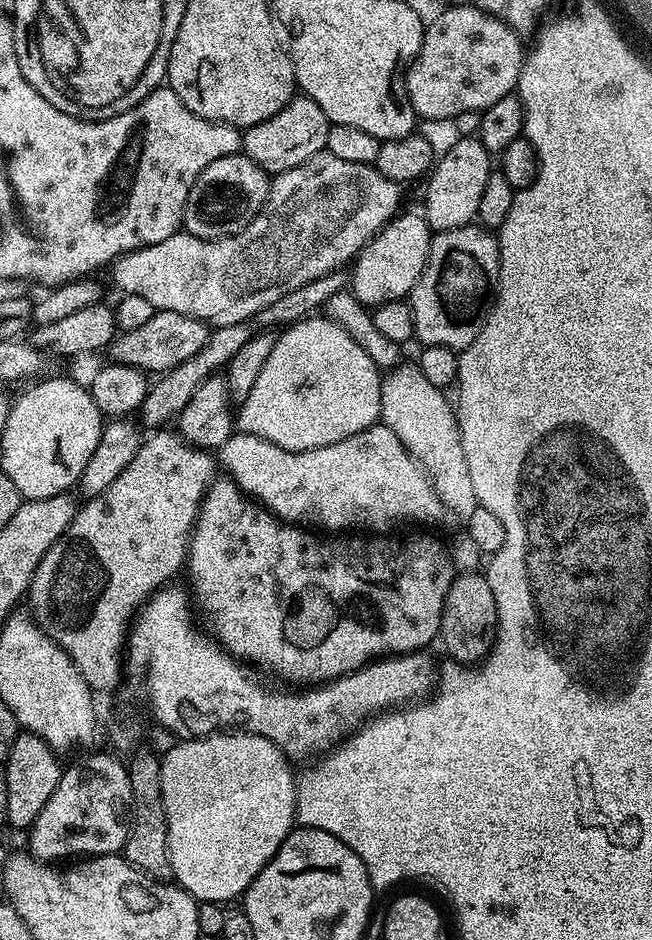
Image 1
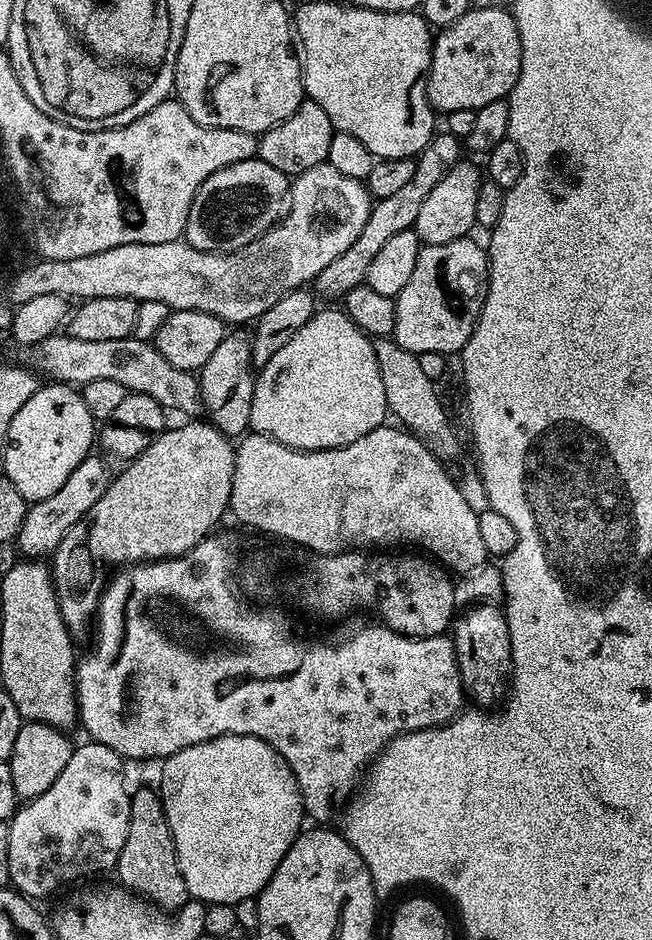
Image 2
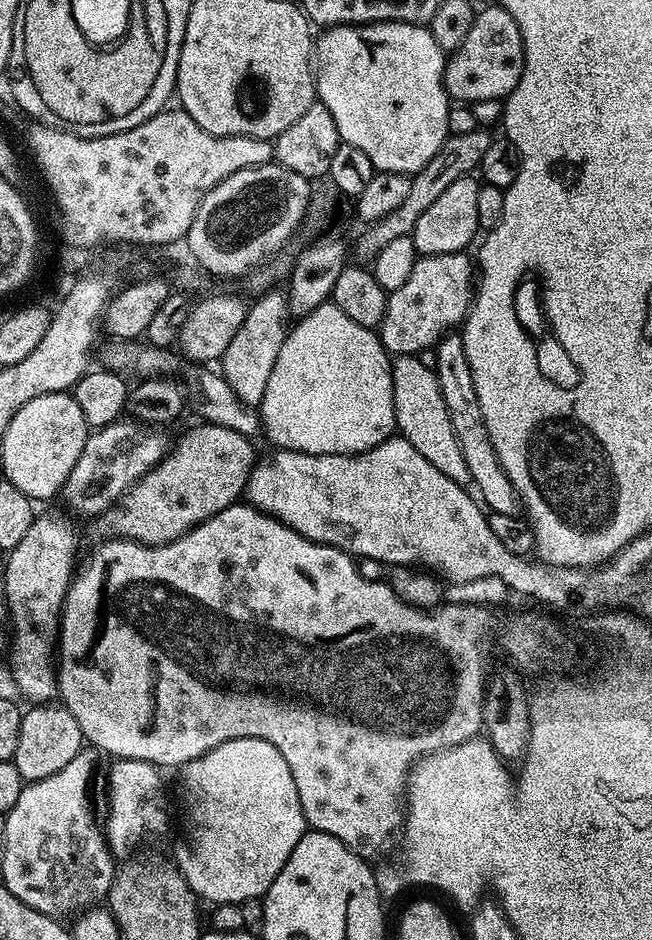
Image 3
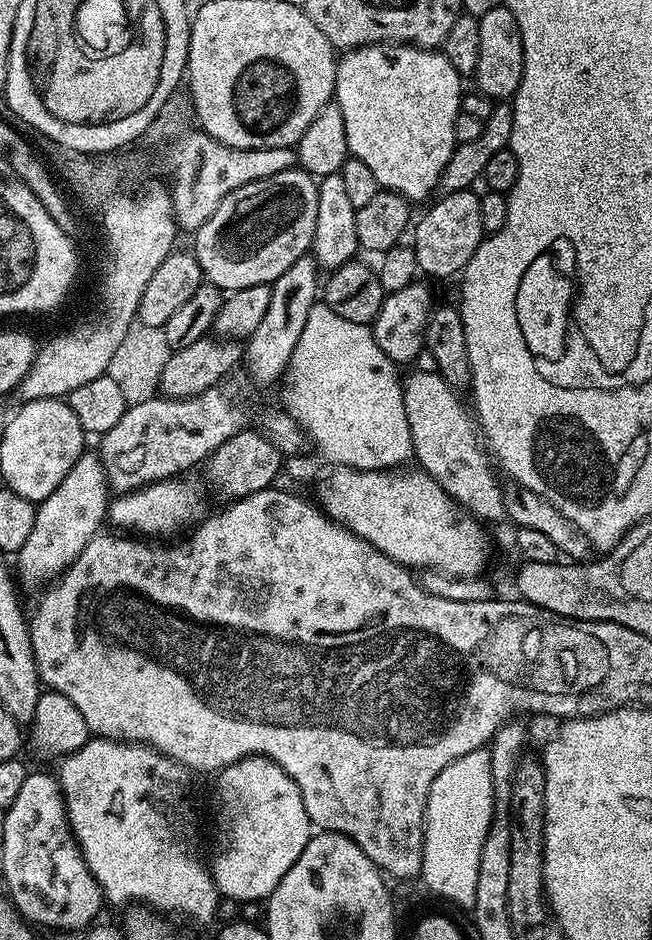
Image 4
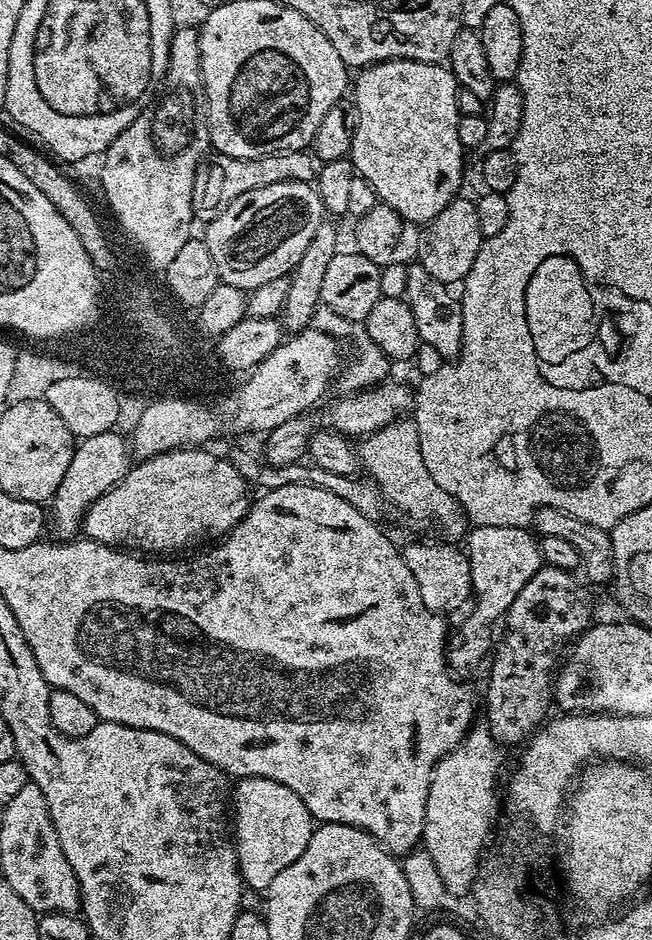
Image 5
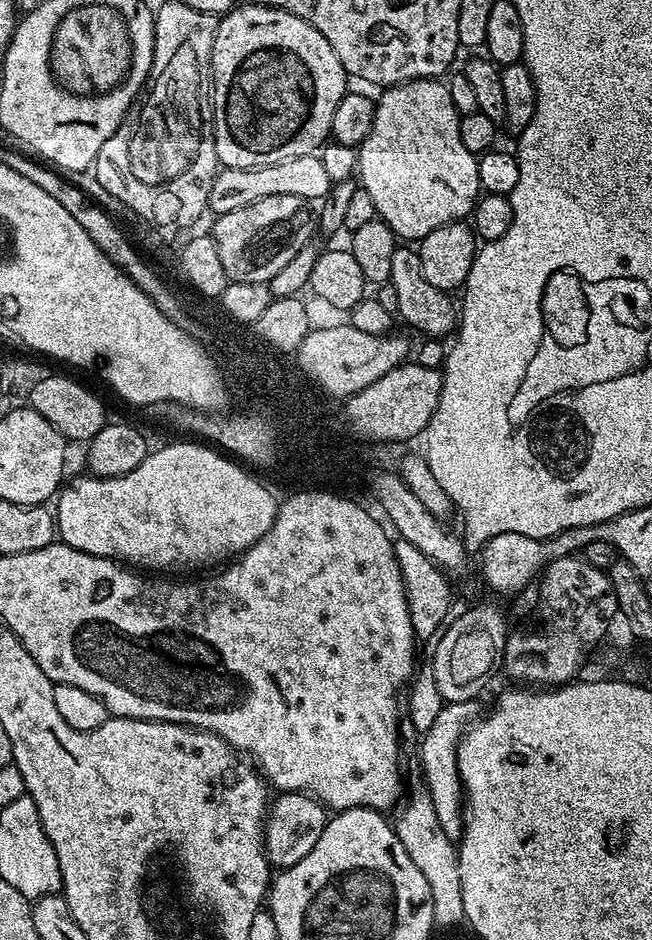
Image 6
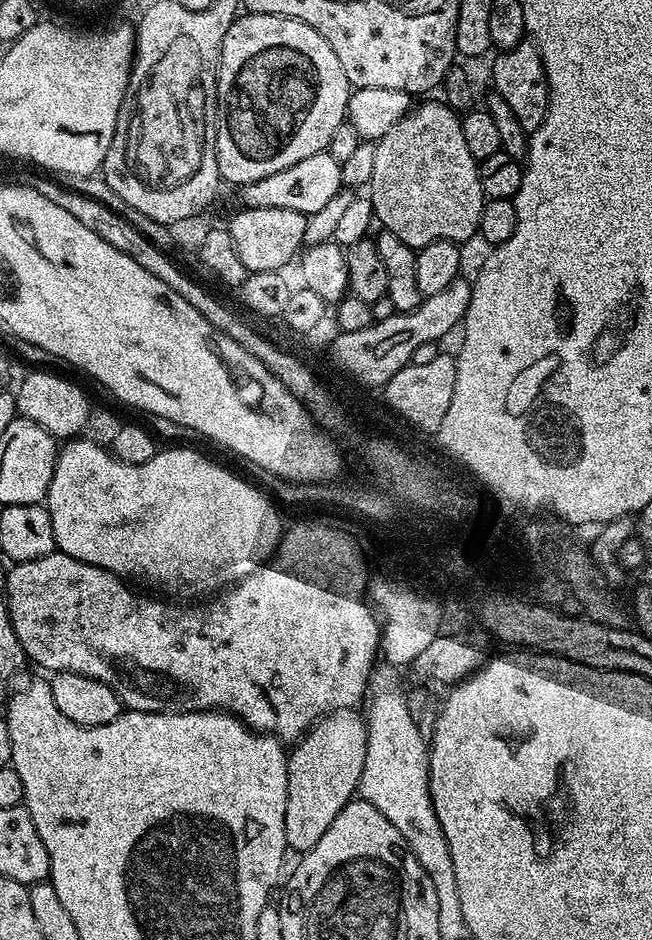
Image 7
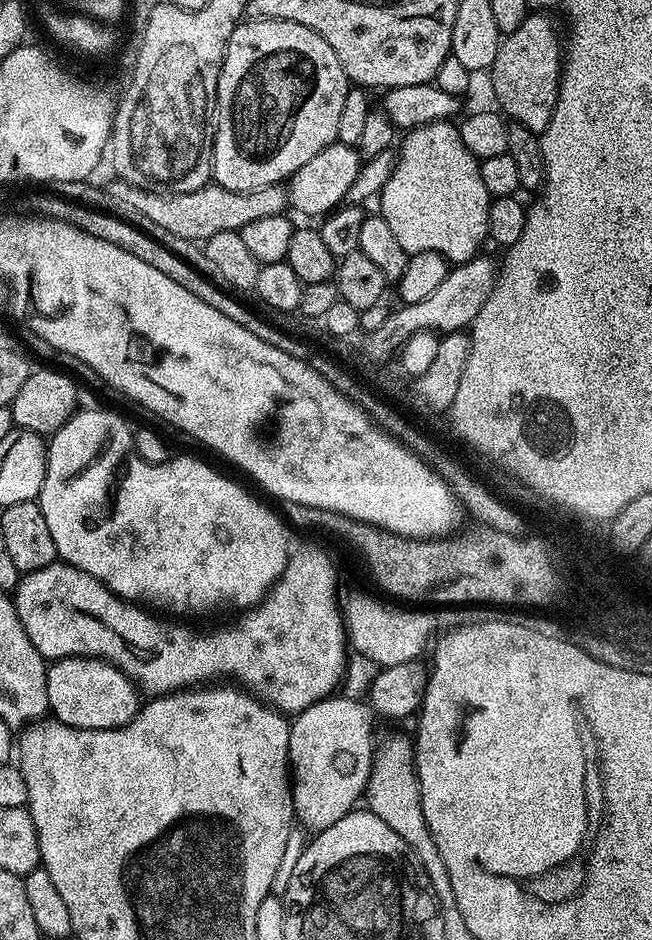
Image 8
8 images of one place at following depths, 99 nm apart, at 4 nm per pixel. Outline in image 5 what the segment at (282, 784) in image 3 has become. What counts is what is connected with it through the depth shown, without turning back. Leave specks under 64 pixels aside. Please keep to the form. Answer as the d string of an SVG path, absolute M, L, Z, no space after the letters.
M246 776L237 779L234 784L234 843L236 845L236 861L240 867L240 877L244 879L249 889L260 888L267 890L270 882L290 866L306 850L306 842L310 842L314 821L310 810L290 790L290 786L282 786L282 782L274 782L270 778L258 778L257 776Z

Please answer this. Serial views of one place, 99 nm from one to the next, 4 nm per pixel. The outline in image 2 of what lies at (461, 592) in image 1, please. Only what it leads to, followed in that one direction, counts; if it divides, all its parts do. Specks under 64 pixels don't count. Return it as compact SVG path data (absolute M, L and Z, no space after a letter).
M479 602L465 607L455 617L450 629L450 639L456 651L464 691L471 699L473 696L480 703L477 705L484 710L495 709L505 699L506 685L512 674L512 647L508 620L503 611L495 606L496 604L492 602Z

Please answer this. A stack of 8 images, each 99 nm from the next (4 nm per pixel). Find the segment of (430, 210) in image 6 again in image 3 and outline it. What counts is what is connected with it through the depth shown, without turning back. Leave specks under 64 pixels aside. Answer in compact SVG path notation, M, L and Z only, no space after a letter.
M384 22L382 24L336 24L332 28L324 28L314 40L314 71L316 73L316 94L319 103L330 110L334 118L334 126L338 126L338 134L343 143L350 146L358 146L366 158L375 166L377 172L393 172L399 176L415 176L440 152L440 147L448 139L448 109L450 107L450 97L448 91L444 89L444 65L446 54L434 42L431 27L423 24L403 24L402 22Z

